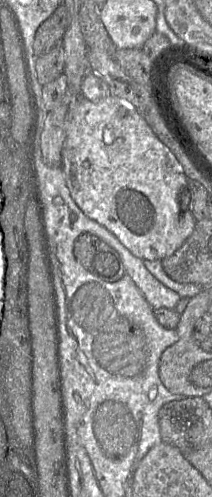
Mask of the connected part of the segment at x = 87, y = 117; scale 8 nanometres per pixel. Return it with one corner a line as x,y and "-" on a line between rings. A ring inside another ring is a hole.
109,95
100,101
91,101
82,98
79,102
65,144
65,168
68,176
68,188
71,196
80,209
91,219
97,221
113,233
136,257
142,260
163,260
170,257
178,250
184,241
192,234
196,220
188,209
188,204
180,205
181,189
187,186
187,176
182,165
172,151
157,137
144,116
127,99

